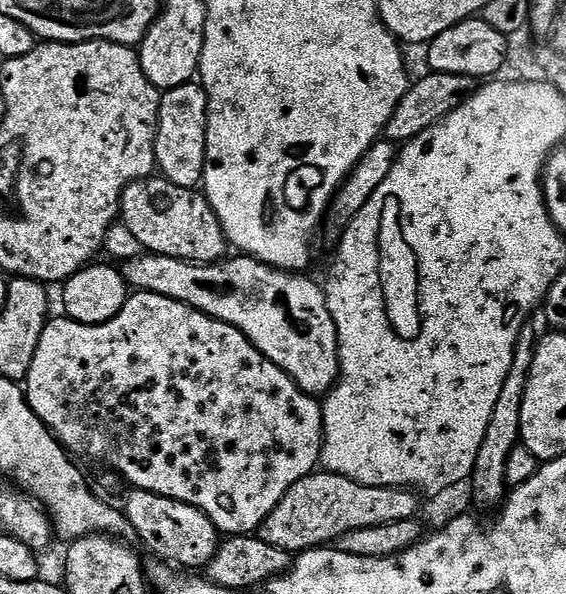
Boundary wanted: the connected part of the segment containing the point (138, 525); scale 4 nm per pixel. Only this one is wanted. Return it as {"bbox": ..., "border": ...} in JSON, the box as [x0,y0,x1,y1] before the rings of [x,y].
{"bbox":[124,488,220,571],"border":[[[135,488],[133,492],[124,504],[124,512],[135,534],[138,532],[139,537],[154,552],[168,560],[165,562],[190,569],[186,571],[201,570],[198,569],[201,565],[202,568],[209,566],[210,560],[218,553],[220,534],[208,515],[188,503],[149,493],[147,489]]]}

